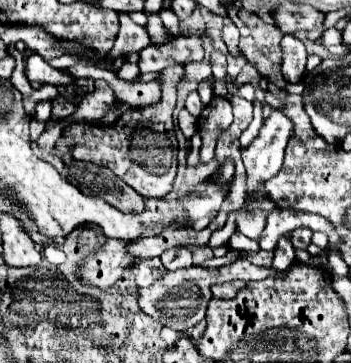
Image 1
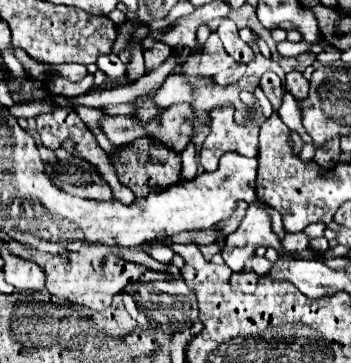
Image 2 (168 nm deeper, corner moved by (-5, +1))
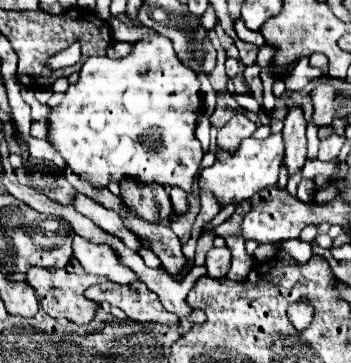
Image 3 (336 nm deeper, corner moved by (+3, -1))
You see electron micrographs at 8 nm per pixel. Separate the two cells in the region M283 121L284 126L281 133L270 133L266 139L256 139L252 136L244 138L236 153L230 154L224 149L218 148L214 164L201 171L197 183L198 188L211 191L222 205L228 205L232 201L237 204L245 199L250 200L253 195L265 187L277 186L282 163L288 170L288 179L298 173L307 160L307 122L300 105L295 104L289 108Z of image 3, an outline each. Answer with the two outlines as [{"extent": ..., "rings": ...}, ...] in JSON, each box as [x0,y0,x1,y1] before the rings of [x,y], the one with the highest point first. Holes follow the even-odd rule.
[{"extent":[282,104,307,179],"rings":[[[295,104],[287,110],[284,117],[282,136],[285,143],[285,156],[283,164],[288,170],[288,179],[298,173],[307,160],[306,148],[306,119],[300,105]]]},{"extent":[197,133,285,205],"rings":[[[270,133],[266,139],[256,139],[255,137],[248,137],[241,140],[239,149],[236,153],[230,154],[228,151],[218,148],[216,153],[216,161],[207,169],[201,171],[198,178],[197,186],[201,190],[208,190],[213,193],[215,198],[222,205],[228,205],[234,201],[236,204],[241,203],[242,200],[250,200],[258,191],[265,189],[265,187],[277,186],[278,176],[280,175],[280,166],[284,161],[285,143],[283,143],[282,133]]]}]

